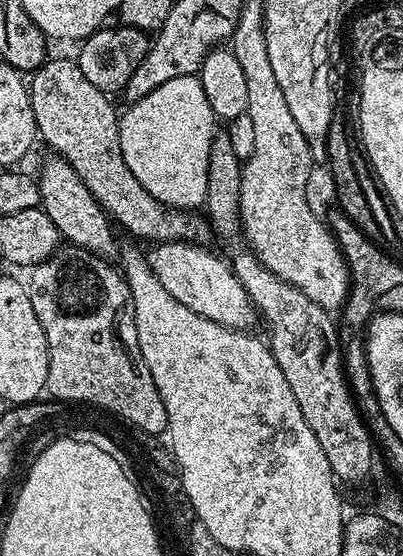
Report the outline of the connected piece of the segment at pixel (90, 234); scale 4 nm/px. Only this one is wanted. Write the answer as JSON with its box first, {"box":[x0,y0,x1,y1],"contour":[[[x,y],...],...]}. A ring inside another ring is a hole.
{"box":[38,156,120,260],"contour":[[[56,156],[50,159],[38,177],[41,208],[51,217],[57,231],[70,245],[83,247],[103,260],[116,259],[120,253],[120,245],[113,236],[114,227],[108,214],[91,196],[90,189],[83,184],[78,173],[66,161]]]}

